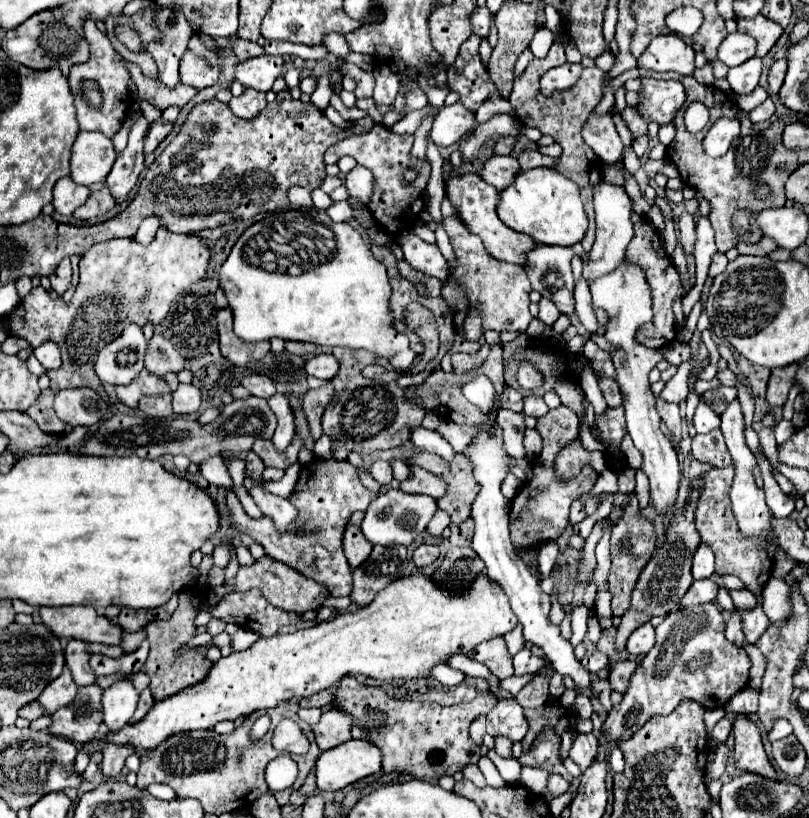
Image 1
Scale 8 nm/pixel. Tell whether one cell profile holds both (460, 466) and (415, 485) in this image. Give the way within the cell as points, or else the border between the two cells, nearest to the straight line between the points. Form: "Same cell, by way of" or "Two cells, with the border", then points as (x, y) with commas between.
Two cells, with the border (411, 465), (421, 466), (428, 470), (428, 472), (441, 476), (447, 481), (448, 489), (446, 495), (443, 499), (437, 501)

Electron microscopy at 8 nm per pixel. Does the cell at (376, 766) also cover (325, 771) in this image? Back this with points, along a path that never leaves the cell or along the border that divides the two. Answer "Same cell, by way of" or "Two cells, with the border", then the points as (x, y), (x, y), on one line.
Same cell, by way of (351, 762)

